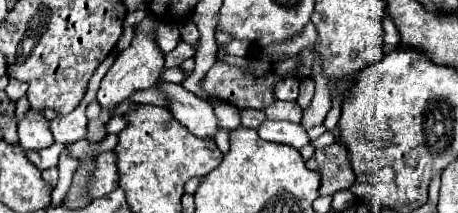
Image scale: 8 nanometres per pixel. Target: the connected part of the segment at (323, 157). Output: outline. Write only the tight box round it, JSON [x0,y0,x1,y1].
[306,142,356,196]

